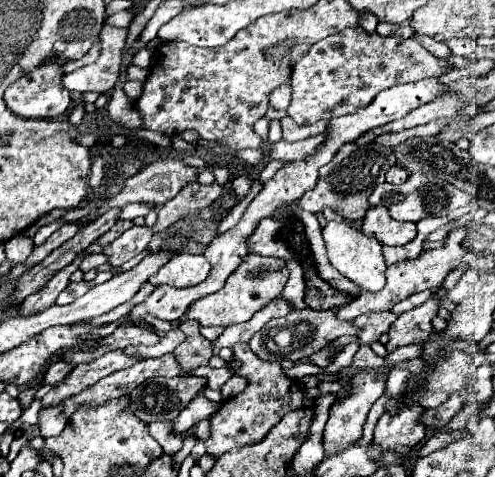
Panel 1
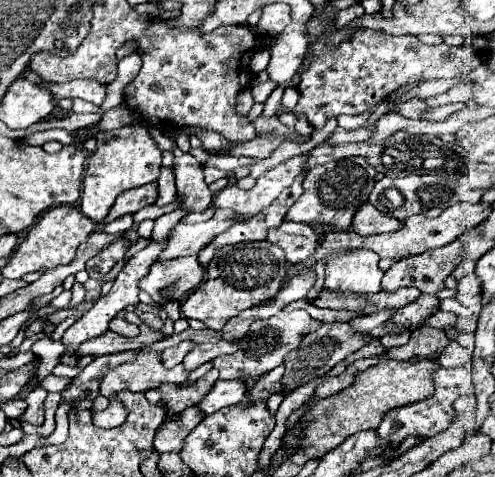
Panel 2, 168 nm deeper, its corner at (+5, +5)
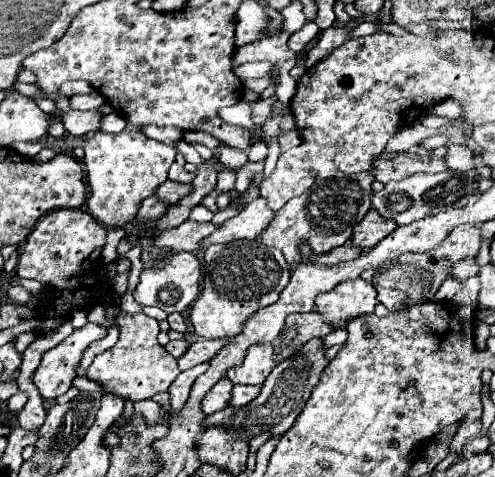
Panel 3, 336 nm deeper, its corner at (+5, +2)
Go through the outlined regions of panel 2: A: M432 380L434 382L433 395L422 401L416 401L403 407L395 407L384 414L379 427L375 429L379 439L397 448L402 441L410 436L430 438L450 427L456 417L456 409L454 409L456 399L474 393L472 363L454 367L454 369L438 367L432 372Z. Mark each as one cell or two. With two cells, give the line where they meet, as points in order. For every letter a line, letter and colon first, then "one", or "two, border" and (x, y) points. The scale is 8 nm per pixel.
A: one

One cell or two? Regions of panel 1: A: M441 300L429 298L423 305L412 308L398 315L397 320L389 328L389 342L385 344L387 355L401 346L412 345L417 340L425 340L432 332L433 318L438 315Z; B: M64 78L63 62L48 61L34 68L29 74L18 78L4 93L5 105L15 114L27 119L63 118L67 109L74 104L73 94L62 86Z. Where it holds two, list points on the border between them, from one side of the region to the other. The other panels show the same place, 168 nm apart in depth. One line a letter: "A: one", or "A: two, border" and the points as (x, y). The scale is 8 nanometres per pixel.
A: one
B: one

